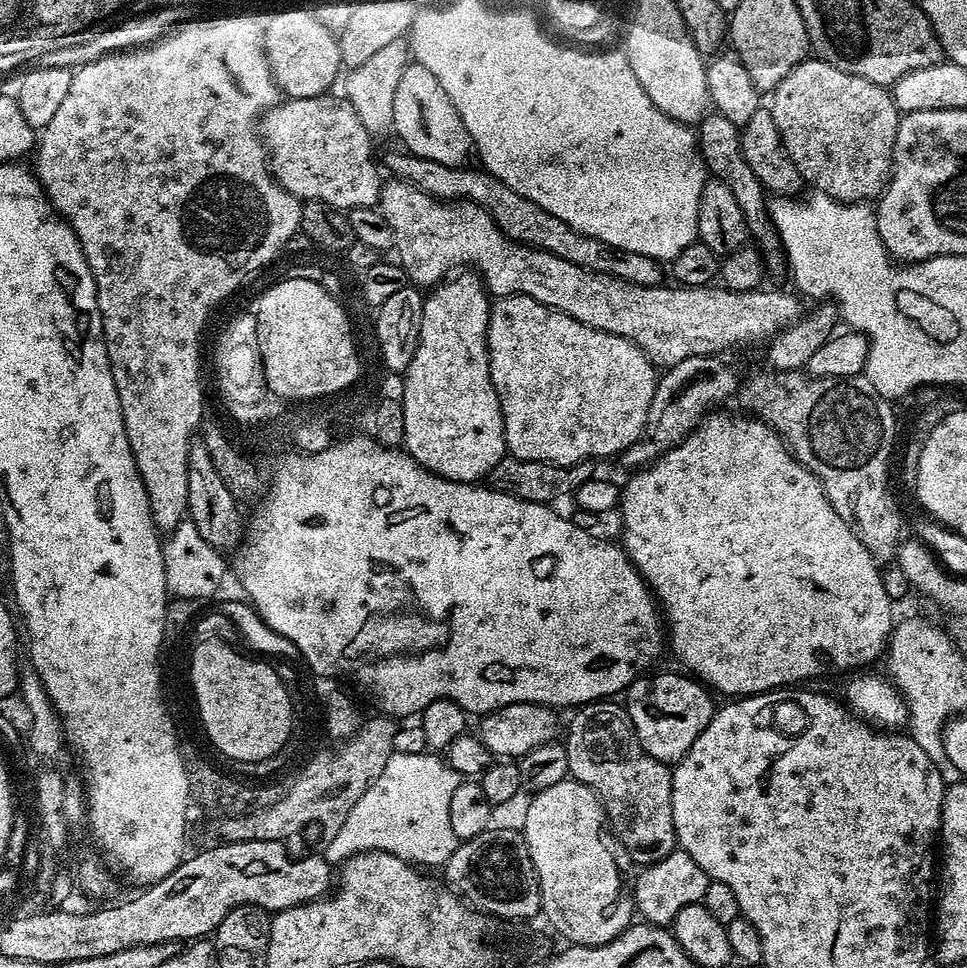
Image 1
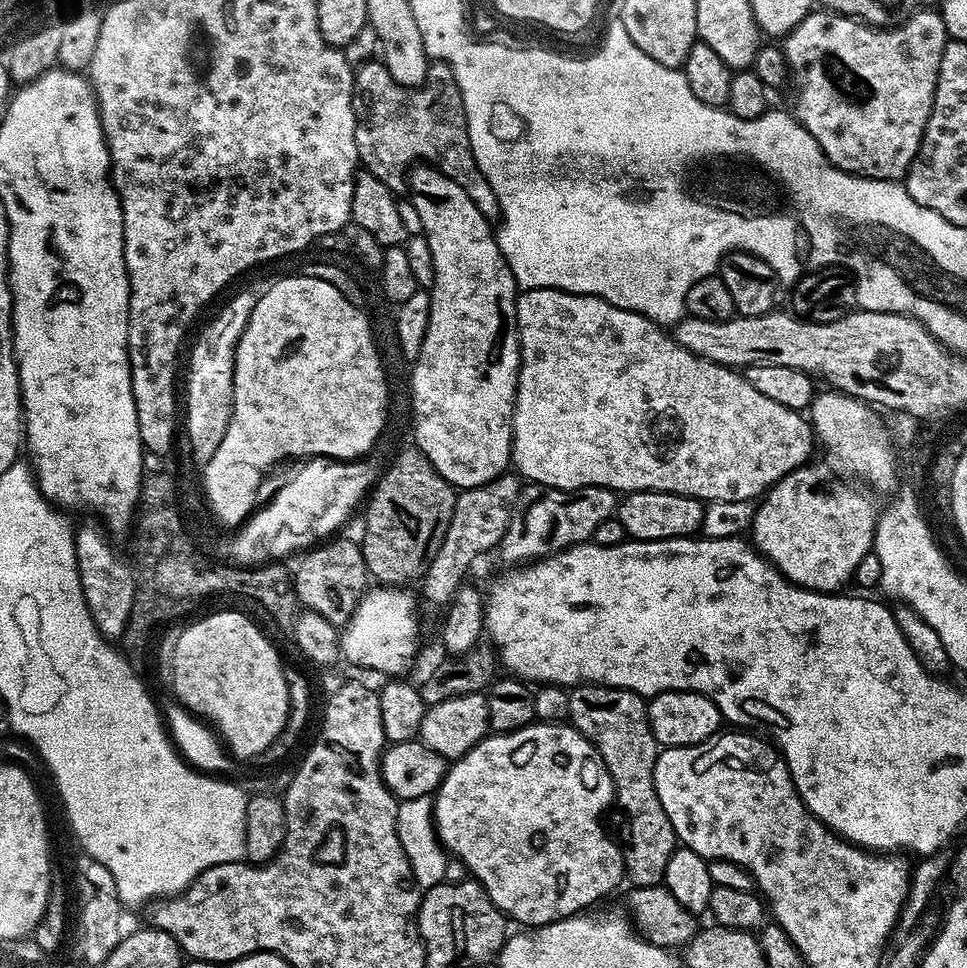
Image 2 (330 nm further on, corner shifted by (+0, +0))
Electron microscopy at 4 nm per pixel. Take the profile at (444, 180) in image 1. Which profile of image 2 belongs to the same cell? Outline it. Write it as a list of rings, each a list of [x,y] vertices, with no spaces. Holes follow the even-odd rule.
[[[373,58],[355,69],[352,105],[356,115],[356,149],[360,164],[386,187],[403,189],[406,173],[417,162],[423,162],[458,182],[489,222],[499,221],[498,198],[490,182],[476,170],[476,159],[467,145],[466,110],[458,82],[448,64],[429,63],[428,73],[421,84],[405,86],[394,82],[384,63]]]

